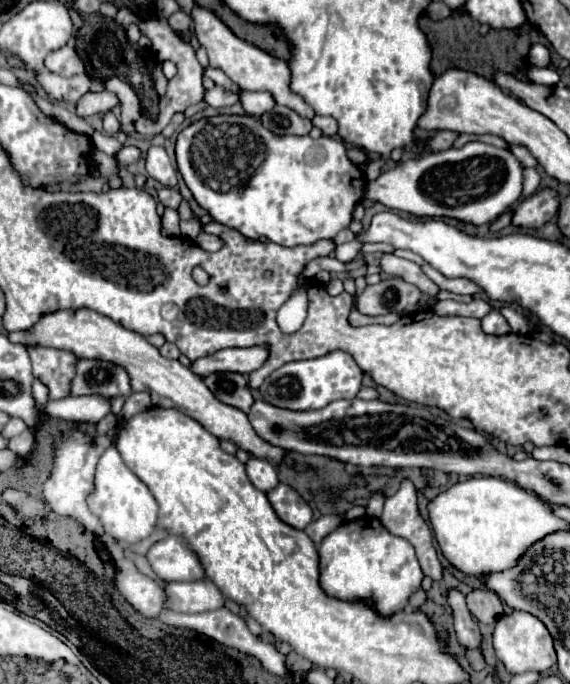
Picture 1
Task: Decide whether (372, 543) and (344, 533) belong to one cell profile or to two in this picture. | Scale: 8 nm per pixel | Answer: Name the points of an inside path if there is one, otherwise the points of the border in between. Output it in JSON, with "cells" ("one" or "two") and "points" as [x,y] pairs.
{"cells":"one","points":[[358,531]]}

